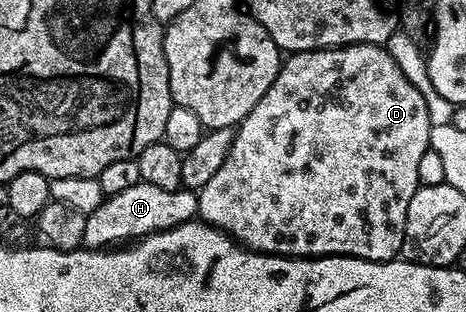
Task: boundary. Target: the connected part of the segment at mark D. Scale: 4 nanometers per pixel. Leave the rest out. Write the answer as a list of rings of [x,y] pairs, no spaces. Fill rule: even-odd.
[[[357,44],[356,46],[334,46],[328,50],[297,50],[288,53],[282,59],[277,76],[273,80],[273,84],[269,84],[269,92],[265,92],[265,96],[261,96],[261,100],[257,100],[253,112],[249,112],[249,116],[245,116],[245,120],[234,127],[231,147],[229,148],[229,156],[225,156],[225,164],[221,164],[221,168],[217,168],[217,172],[209,179],[209,184],[205,184],[197,192],[199,195],[199,213],[198,217],[206,222],[208,226],[214,226],[216,230],[222,230],[234,238],[241,246],[247,247],[248,250],[256,250],[258,254],[277,254],[280,258],[360,258],[366,262],[393,262],[400,257],[403,249],[403,237],[405,236],[405,220],[409,212],[409,200],[413,200],[415,193],[419,191],[419,177],[417,176],[417,167],[421,161],[421,156],[425,156],[425,152],[431,148],[431,122],[429,118],[429,110],[426,108],[425,96],[421,94],[405,78],[401,69],[394,63],[392,56],[383,46],[370,46],[369,44]]]

